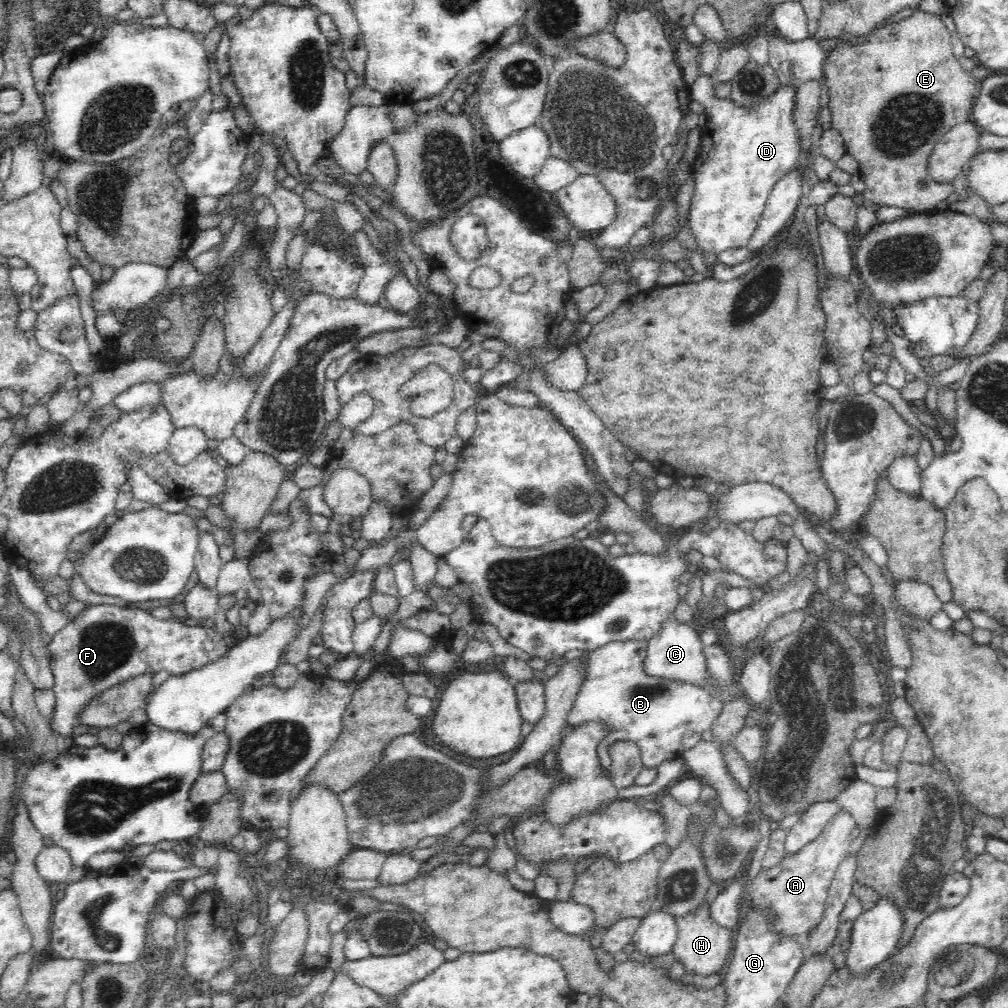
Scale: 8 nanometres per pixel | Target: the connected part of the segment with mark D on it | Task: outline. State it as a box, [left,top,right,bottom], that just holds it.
[688,73,798,272]

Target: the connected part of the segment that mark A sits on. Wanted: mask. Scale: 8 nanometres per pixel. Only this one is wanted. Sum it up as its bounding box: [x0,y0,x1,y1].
[746,808,856,938]

